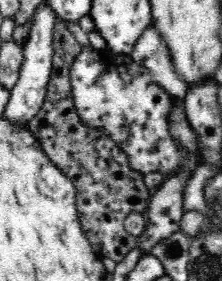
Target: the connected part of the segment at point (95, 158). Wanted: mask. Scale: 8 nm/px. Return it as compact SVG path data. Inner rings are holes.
M57 20L53 30L52 69L47 93L39 111L26 128L40 142L46 157L76 186L76 207L84 235L100 258L122 262L136 247L136 237L125 228L124 222L132 212L144 213L152 191L144 185L144 175L132 170L126 154L100 130L82 125L73 108L70 87L70 66L82 45L68 31L64 20Z

